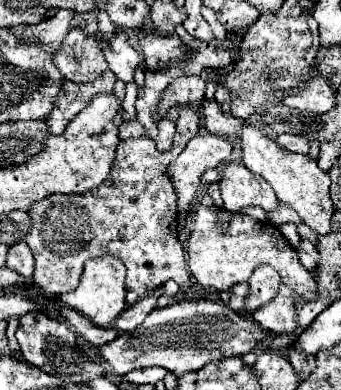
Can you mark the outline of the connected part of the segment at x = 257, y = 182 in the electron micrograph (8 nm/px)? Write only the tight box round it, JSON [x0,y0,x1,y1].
[221,165,279,213]

